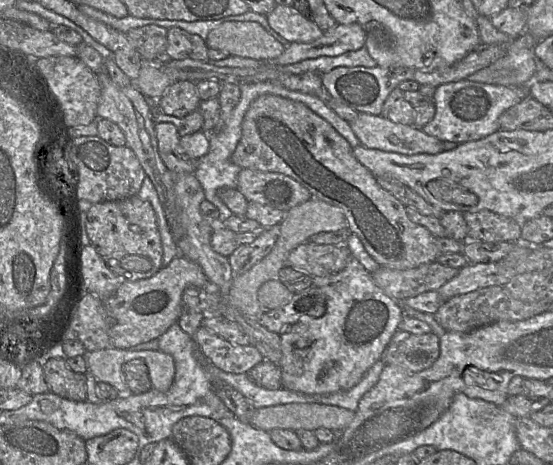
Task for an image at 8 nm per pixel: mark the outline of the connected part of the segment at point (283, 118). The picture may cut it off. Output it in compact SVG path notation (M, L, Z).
M265 94L249 106L242 137L231 156L242 169L276 172L291 177L312 195L340 208L348 229L362 241L379 266L407 270L437 260L436 238L407 215L406 206L383 189L376 177L353 155L353 148L330 123L305 104Z

